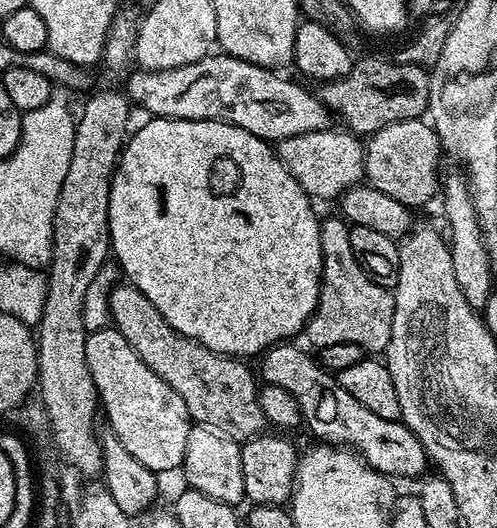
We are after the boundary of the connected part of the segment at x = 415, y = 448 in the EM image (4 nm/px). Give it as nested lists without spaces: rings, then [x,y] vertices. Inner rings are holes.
[[[278,344],[265,351],[260,359],[260,362],[262,361],[260,377],[262,379],[265,377],[264,381],[268,385],[283,388],[283,392],[287,392],[293,397],[295,404],[299,404],[304,429],[309,429],[317,437],[314,439],[338,448],[348,448],[360,454],[362,460],[372,470],[377,470],[393,480],[398,480],[397,478],[417,480],[426,473],[425,466],[430,465],[429,457],[425,455],[423,444],[419,444],[415,432],[411,432],[400,420],[383,420],[381,416],[375,416],[375,412],[371,412],[369,408],[359,404],[359,400],[355,400],[355,396],[351,396],[351,392],[347,392],[347,388],[343,388],[340,381],[326,370],[314,355],[312,358],[308,354],[308,352],[310,353],[308,349],[300,350],[297,346],[289,345],[293,344]]]

